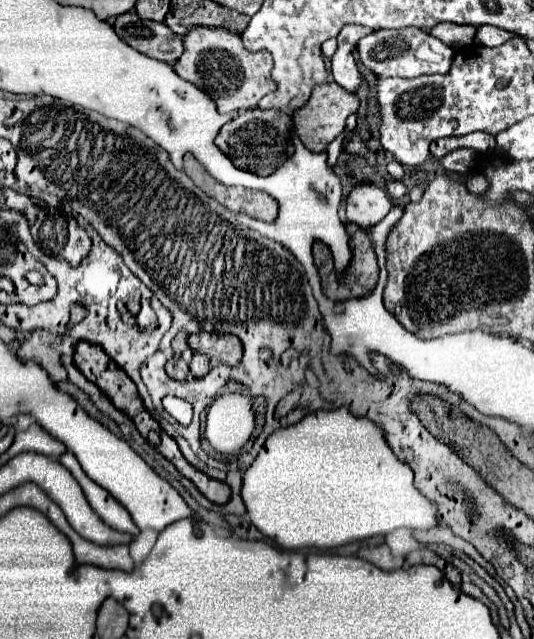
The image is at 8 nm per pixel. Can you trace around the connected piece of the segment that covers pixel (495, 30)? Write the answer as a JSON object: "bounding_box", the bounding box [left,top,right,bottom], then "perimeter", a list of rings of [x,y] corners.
{"bounding_box":[475,25,513,47],"perimeter":[[[483,25],[483,27],[477,27],[475,41],[479,41],[481,45],[487,45],[487,47],[499,47],[499,45],[507,43],[512,37],[513,33],[507,33],[503,29],[499,29],[499,27]]]}

